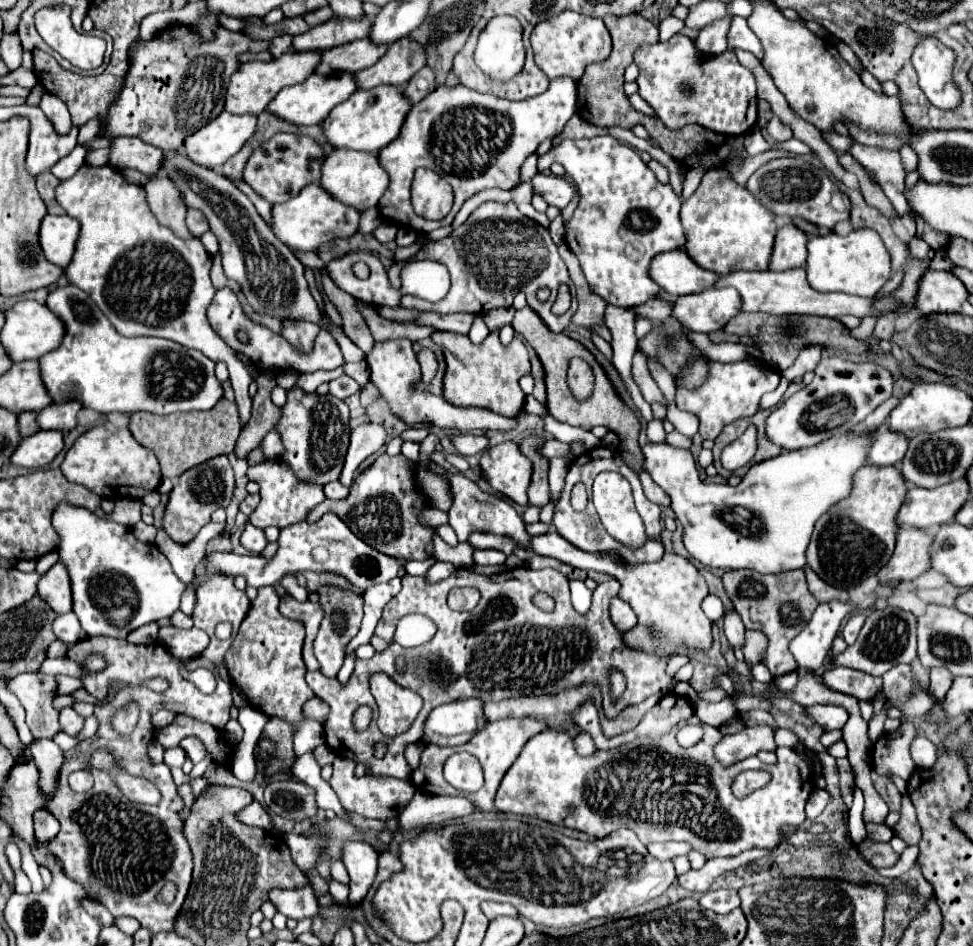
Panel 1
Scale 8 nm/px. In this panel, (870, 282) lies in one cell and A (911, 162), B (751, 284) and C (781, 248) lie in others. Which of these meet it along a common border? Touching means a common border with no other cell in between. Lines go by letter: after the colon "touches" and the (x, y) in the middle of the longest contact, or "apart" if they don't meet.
A: apart
B: touches (832, 292)
C: touches (806, 251)

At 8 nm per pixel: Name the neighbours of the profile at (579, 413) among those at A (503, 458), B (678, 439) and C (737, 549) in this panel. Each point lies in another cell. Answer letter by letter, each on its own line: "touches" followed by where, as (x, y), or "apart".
A: apart
B: apart
C: touches (643, 457)

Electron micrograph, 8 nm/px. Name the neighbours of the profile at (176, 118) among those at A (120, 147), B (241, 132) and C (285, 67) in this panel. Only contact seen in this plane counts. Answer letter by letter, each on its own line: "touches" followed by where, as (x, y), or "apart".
A: touches (142, 140)
B: touches (199, 129)
C: touches (228, 85)

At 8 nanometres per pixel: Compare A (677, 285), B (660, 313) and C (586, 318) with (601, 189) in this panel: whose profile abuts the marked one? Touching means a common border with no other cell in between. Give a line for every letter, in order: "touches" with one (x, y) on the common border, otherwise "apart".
A: touches (650, 263)
B: touches (644, 301)
C: touches (584, 275)

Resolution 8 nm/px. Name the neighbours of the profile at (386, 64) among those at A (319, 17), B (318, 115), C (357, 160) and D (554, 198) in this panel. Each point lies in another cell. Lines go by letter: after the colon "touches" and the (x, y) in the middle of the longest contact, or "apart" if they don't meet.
A: apart
B: touches (354, 81)
C: apart
D: apart

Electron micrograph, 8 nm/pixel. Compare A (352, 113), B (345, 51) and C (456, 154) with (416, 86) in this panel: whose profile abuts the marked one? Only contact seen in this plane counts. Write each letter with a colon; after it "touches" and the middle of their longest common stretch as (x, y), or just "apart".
A: touches (405, 97)
B: apart
C: touches (424, 97)

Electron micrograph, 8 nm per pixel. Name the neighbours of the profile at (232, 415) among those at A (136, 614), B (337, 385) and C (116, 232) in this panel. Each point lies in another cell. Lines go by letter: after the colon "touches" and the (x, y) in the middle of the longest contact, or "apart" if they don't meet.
A: apart
B: apart
C: touches (239, 412)

